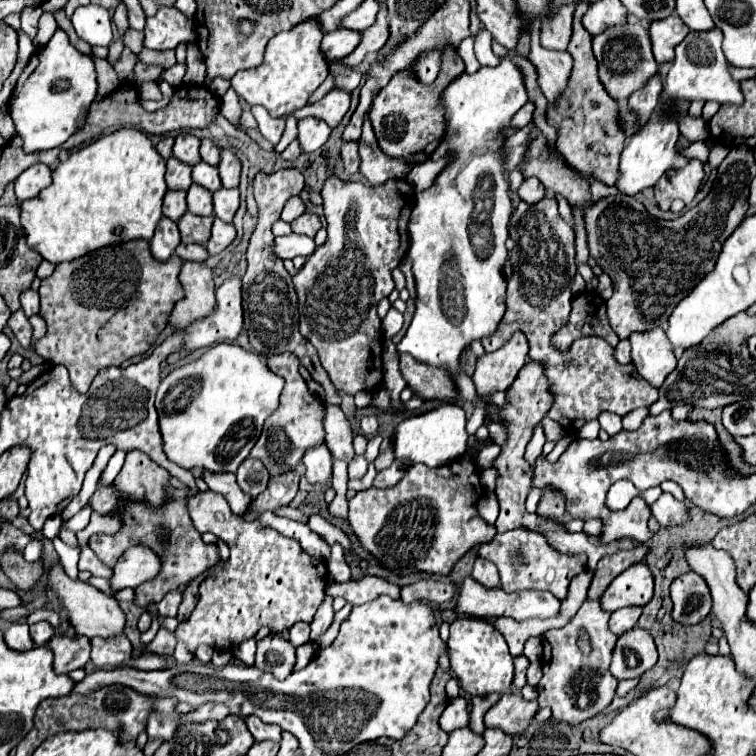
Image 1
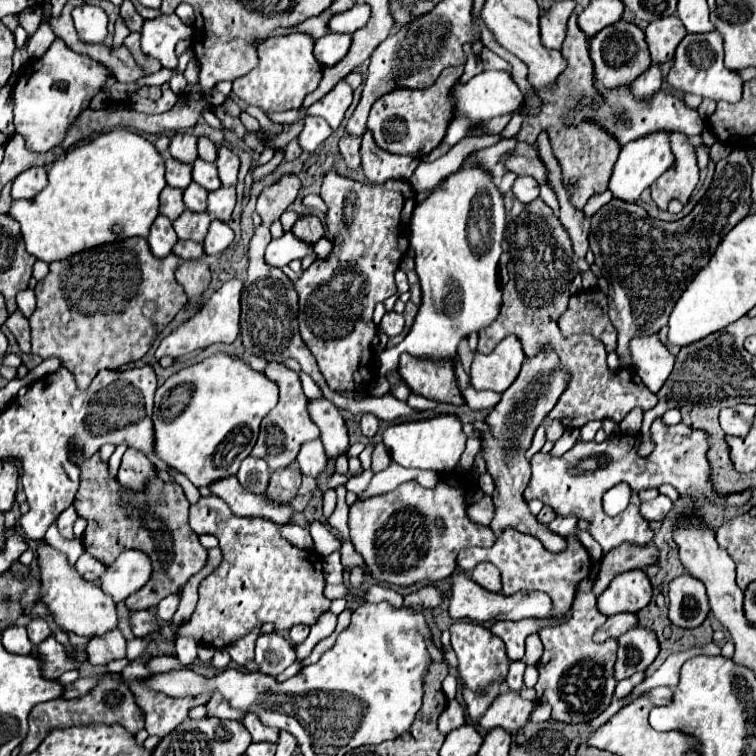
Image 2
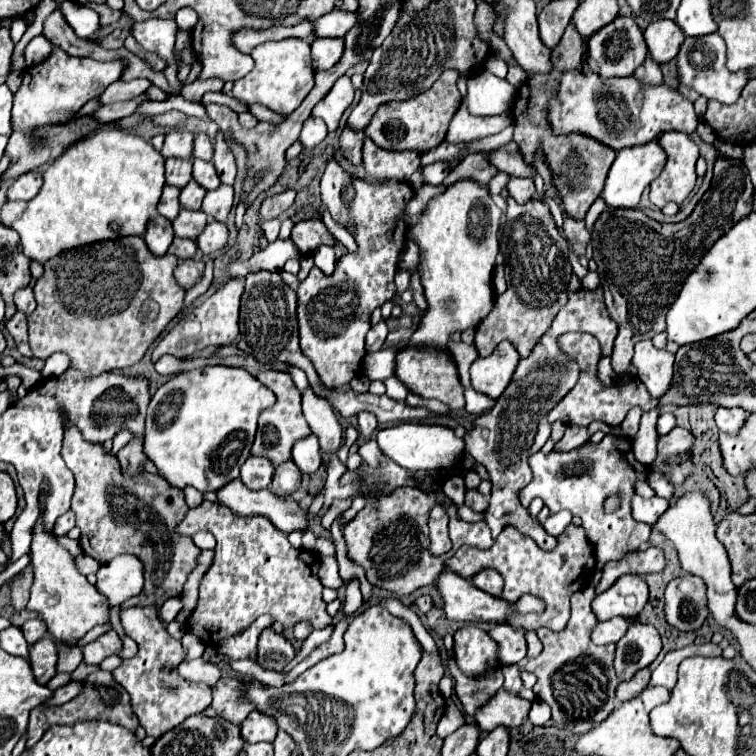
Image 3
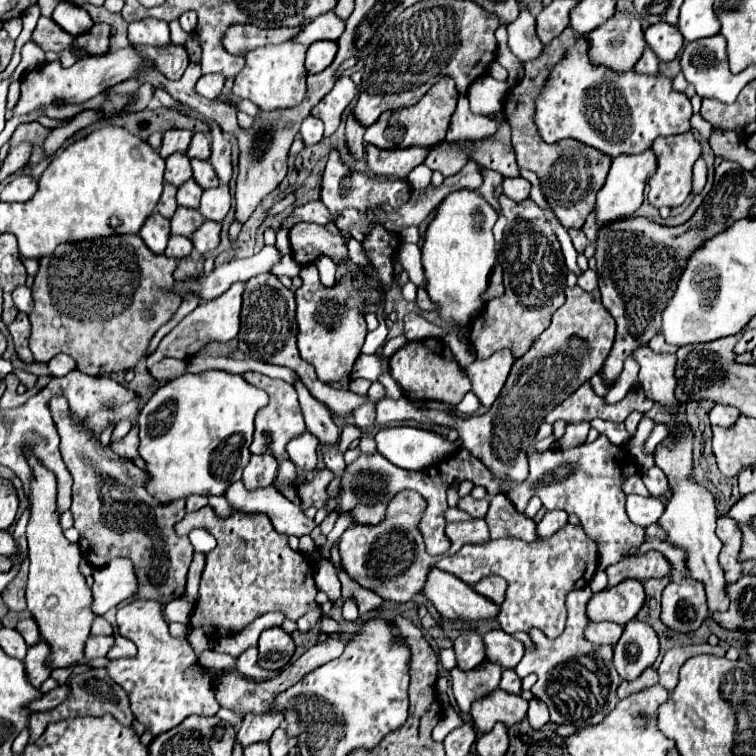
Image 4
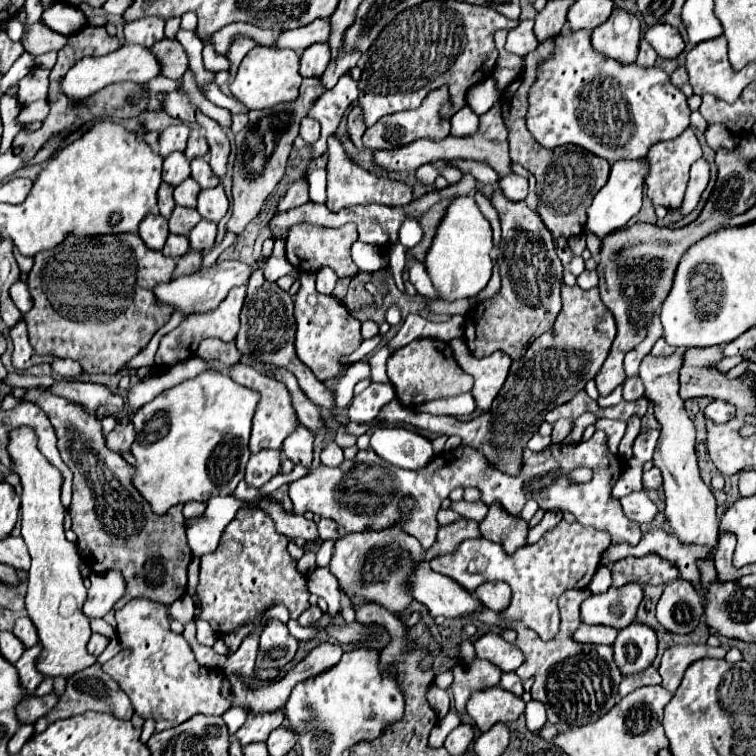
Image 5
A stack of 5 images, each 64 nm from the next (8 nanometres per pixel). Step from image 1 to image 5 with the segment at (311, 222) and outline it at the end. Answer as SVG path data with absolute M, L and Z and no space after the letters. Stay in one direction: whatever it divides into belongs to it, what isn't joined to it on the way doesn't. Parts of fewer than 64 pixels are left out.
M296 224L288 230L286 236L286 258L300 270L300 272L316 272L322 266L330 266L336 270L340 278L354 276L358 272L356 264L350 258L350 246L358 238L356 226L346 224L342 228L324 228L316 224Z

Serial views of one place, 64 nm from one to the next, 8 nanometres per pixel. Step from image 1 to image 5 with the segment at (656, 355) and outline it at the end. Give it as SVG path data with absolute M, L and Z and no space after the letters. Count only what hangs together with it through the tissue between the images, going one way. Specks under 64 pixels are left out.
M676 350L672 356L652 356L646 354L640 364L640 380L646 390L646 398L654 404L654 412L660 426L660 440L656 444L654 452L654 466L660 468L664 478L664 492L666 492L666 508L664 516L670 524L672 534L682 544L700 544L708 546L710 554L702 560L698 560L700 570L700 584L704 588L710 582L718 582L718 572L714 566L714 554L718 548L718 516L716 516L716 500L710 488L702 482L698 474L696 464L696 452L694 452L694 438L696 430L690 418L684 412L682 398L678 396L678 370L682 364L682 350Z

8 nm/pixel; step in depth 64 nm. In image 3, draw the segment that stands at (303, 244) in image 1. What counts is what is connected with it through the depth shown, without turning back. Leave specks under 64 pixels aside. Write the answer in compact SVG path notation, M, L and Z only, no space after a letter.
M292 238L286 240L276 240L270 242L264 250L256 252L250 260L240 262L236 260L234 264L230 264L228 274L230 276L246 276L246 272L256 272L256 270L280 270L286 260L290 258L300 258L300 250L296 248L296 244L292 244Z

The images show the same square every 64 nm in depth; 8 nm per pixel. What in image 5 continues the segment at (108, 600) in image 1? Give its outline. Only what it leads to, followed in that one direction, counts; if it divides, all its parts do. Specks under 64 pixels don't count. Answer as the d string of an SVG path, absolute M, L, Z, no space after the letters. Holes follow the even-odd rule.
M18 428L12 432L10 448L14 460L14 472L22 480L22 538L30 550L32 566L28 570L28 592L26 592L26 610L30 620L34 622L42 654L38 660L38 668L44 676L70 676L96 663L96 657L90 655L86 649L90 638L90 618L82 612L86 602L86 586L80 574L80 554L76 544L68 542L64 536L62 520L64 520L64 506L60 504L60 472L40 456L36 448L36 434L30 428ZM72 594L78 608L70 616L62 616L58 612L60 602L64 596Z

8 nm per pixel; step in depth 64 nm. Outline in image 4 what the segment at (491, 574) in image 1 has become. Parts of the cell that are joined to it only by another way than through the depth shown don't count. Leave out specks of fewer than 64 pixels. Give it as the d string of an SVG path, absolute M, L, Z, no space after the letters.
M484 576L480 582L476 582L474 590L482 592L482 596L490 598L496 604L504 602L504 592L506 592L506 582L500 576Z

